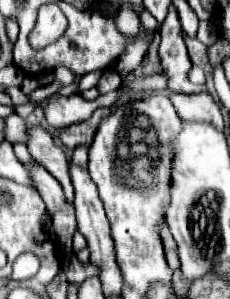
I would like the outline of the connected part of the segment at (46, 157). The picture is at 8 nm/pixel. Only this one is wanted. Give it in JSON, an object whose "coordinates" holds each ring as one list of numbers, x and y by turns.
{"coordinates":[[32,127,28,151,32,153,32,157,38,163,42,163,60,181,60,185,66,193,66,199,72,201,74,199,74,187,72,187,72,181,68,175,68,159,66,159,66,153,60,147,56,147,50,133,40,129,40,127]]}

